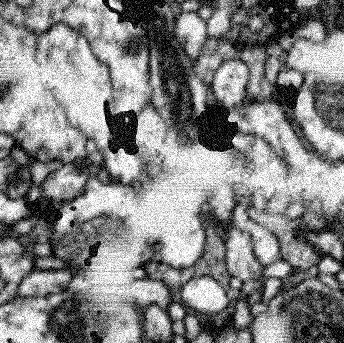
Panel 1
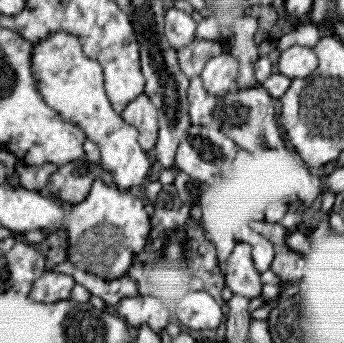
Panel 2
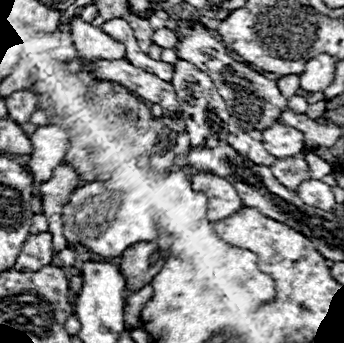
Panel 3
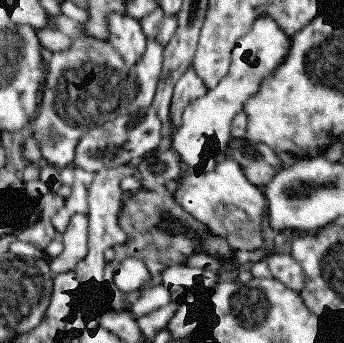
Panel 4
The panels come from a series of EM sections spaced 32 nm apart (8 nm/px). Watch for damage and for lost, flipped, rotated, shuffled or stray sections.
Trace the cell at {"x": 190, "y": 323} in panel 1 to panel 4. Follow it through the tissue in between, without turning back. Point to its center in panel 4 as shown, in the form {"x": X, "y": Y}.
{"x": 156, "y": 322}

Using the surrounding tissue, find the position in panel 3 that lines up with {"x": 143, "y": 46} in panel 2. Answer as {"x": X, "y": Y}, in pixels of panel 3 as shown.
{"x": 288, "y": 219}

